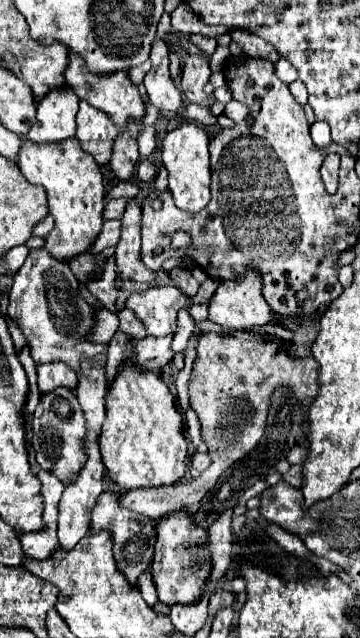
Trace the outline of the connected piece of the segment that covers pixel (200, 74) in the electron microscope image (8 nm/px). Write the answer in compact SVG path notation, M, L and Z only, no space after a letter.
M187 56L181 74L181 90L189 102L201 104L205 108L211 108L217 102L213 94L205 92L209 76L211 76L209 62L203 56Z

